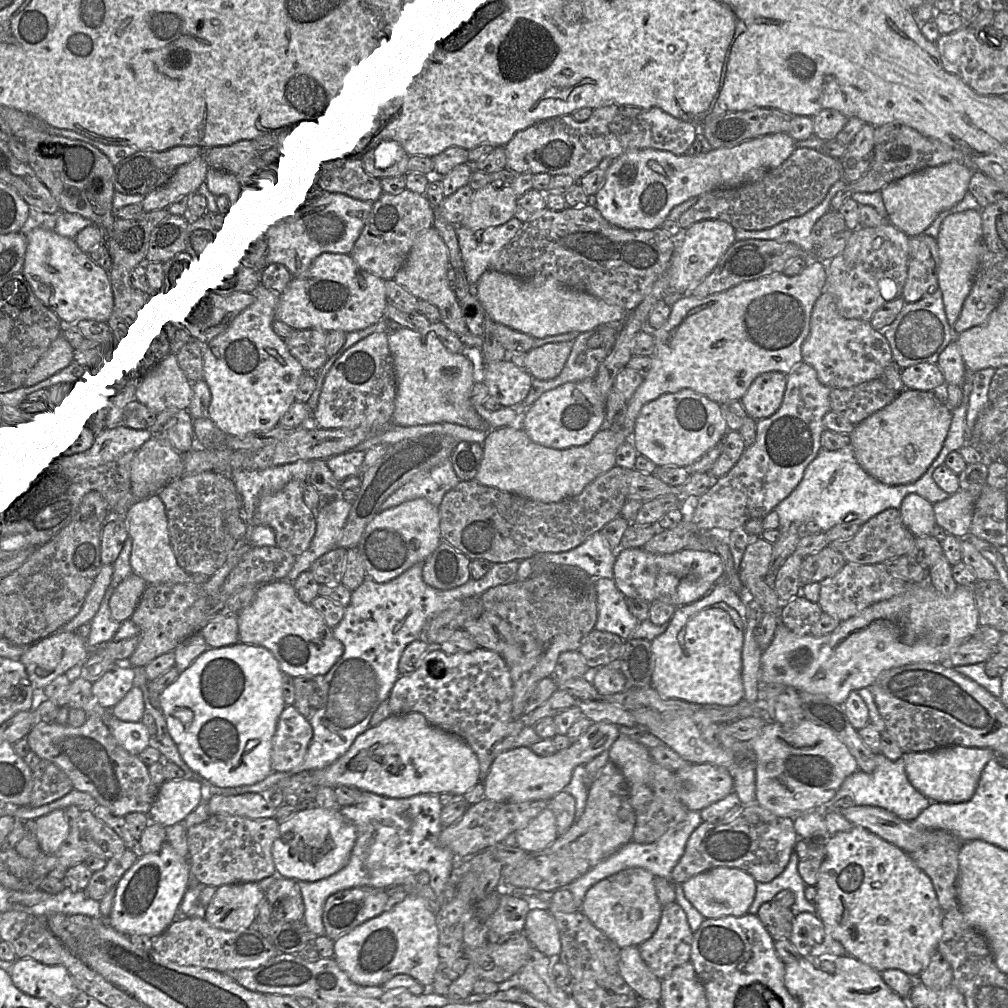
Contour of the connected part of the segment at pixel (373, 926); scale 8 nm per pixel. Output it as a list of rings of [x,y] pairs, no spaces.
[[[404,894],[394,906],[334,941],[334,959],[354,983],[382,986],[398,974],[407,974],[430,989],[441,963],[438,954],[437,914],[416,894]]]

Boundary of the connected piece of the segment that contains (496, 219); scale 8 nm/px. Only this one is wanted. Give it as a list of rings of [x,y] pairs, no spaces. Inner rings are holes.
[[[487,185],[474,191],[469,211],[460,225],[472,231],[502,225],[515,217],[517,199],[511,186]]]

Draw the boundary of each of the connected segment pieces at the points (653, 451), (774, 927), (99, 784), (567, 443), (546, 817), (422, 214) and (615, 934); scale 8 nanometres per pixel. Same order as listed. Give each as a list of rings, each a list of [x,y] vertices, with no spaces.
[[[682,389],[675,393],[662,394],[642,406],[635,421],[632,445],[638,455],[647,457],[657,467],[689,467],[714,445],[721,443],[727,431],[727,424],[718,403],[691,389]]]
[[[771,900],[760,906],[757,916],[775,941],[790,938],[795,917],[791,908]]]
[[[87,715],[86,722],[80,727],[61,725],[55,721],[39,723],[31,728],[26,738],[30,751],[62,769],[74,789],[90,794],[114,815],[125,817],[132,812],[148,815],[160,785],[153,783],[148,766],[139,756],[129,753],[117,743],[106,725],[106,719]]]
[[[594,378],[567,382],[543,393],[522,415],[518,425],[533,442],[553,449],[565,449],[588,443],[605,424],[605,399],[599,395]]]
[[[549,807],[523,829],[515,832],[517,846],[527,853],[536,853],[549,847],[559,836],[556,819]]]
[[[407,188],[396,195],[383,192],[378,200],[373,203],[371,213],[350,255],[363,270],[385,281],[392,280],[404,265],[415,239],[421,232],[433,227],[434,218],[435,209],[431,206],[424,194],[415,193]]]
[[[628,868],[594,884],[586,893],[580,911],[621,950],[639,946],[656,931],[662,905],[658,901],[654,876],[643,868]]]

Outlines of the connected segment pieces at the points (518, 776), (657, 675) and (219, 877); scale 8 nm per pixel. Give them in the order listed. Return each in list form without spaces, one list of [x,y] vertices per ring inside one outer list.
[[[593,722],[570,747],[550,756],[539,756],[529,747],[518,747],[499,754],[482,781],[484,797],[496,802],[522,803],[549,801],[570,782],[578,765],[585,765],[604,751],[608,751],[620,736],[619,727],[609,722]]]
[[[726,581],[717,582],[696,602],[679,606],[666,630],[651,641],[653,672],[651,686],[663,697],[696,704],[734,706],[744,698],[742,647],[746,629],[747,603]]]
[[[215,814],[206,821],[188,829],[188,847],[191,878],[204,886],[219,887],[235,883],[258,883],[276,874],[272,856],[273,843],[278,837],[280,823],[275,818],[250,819],[247,817]]]

